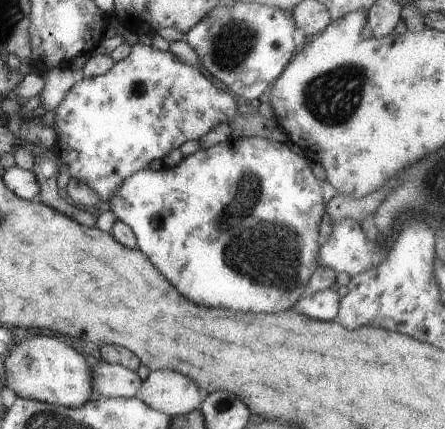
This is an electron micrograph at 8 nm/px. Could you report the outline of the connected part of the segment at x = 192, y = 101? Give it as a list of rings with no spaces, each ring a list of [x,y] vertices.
[[[137,42],[131,46],[129,55],[121,61],[114,62],[113,67],[107,73],[91,79],[84,77],[82,81],[76,82],[67,91],[67,95],[65,95],[65,98],[57,105],[57,108],[53,112],[55,113],[55,121],[50,120],[50,125],[56,131],[56,142],[51,150],[58,157],[58,165],[65,166],[71,178],[78,179],[80,182],[86,183],[92,190],[95,190],[95,193],[100,197],[100,201],[108,201],[113,191],[133,172],[149,167],[151,161],[162,159],[171,149],[177,149],[187,140],[198,140],[199,137],[205,135],[212,127],[219,125],[219,123],[228,123],[229,120],[241,114],[242,109],[240,109],[235,99],[229,93],[215,87],[205,75],[199,73],[195,66],[185,65],[185,63],[177,61],[169,50],[153,49],[152,46],[141,45]]]

